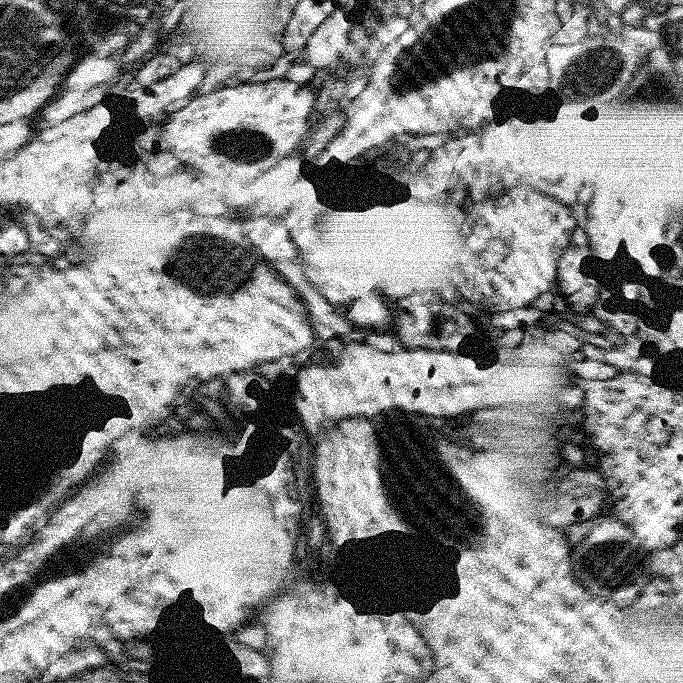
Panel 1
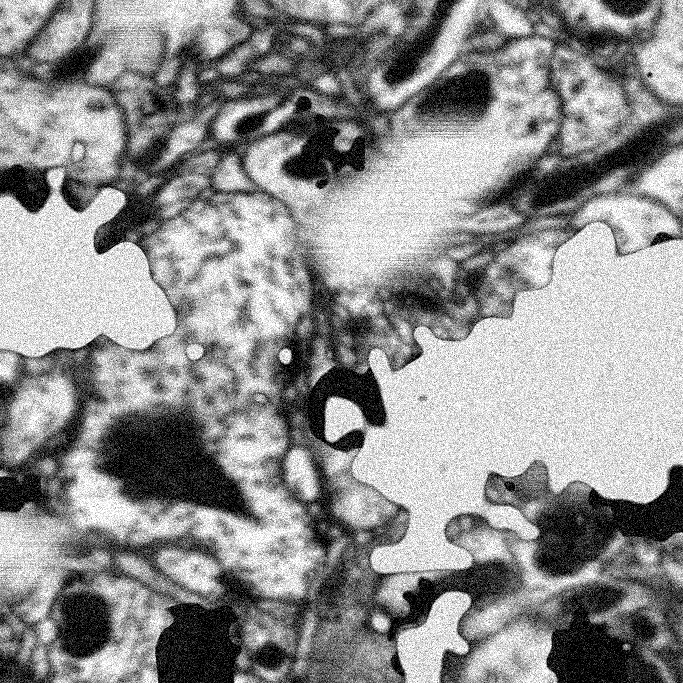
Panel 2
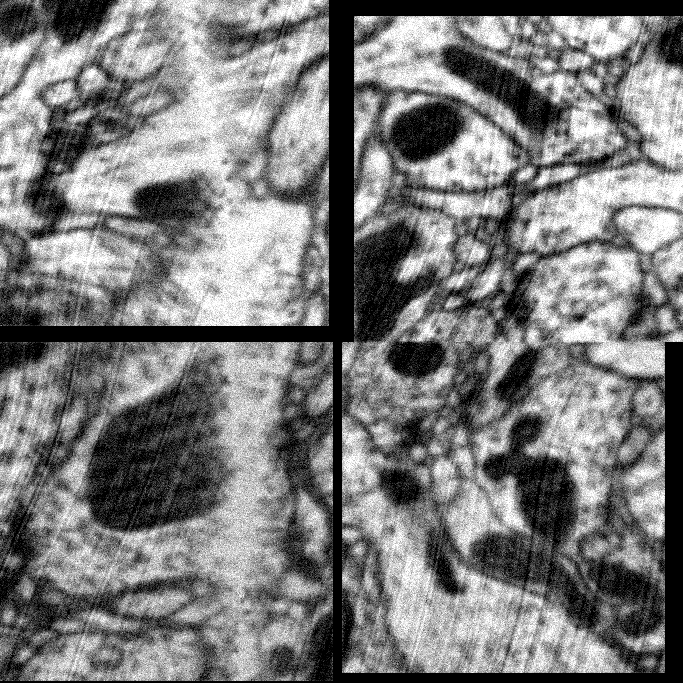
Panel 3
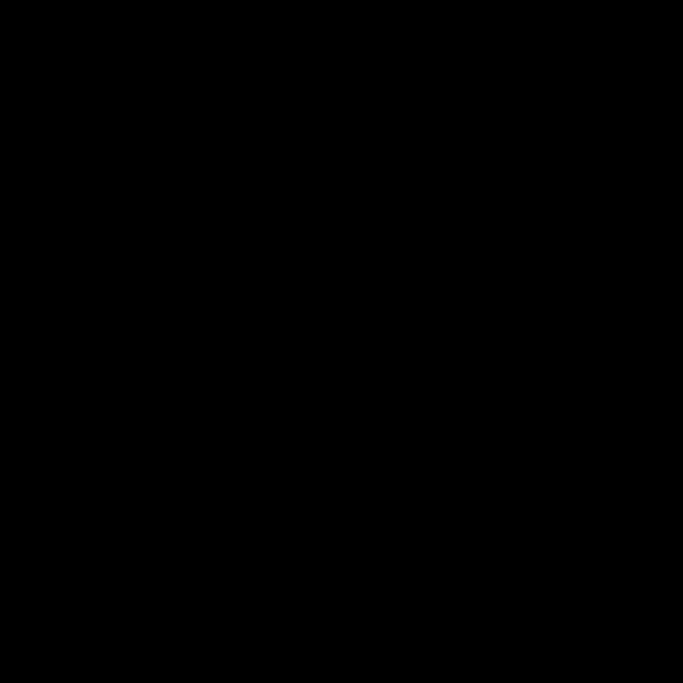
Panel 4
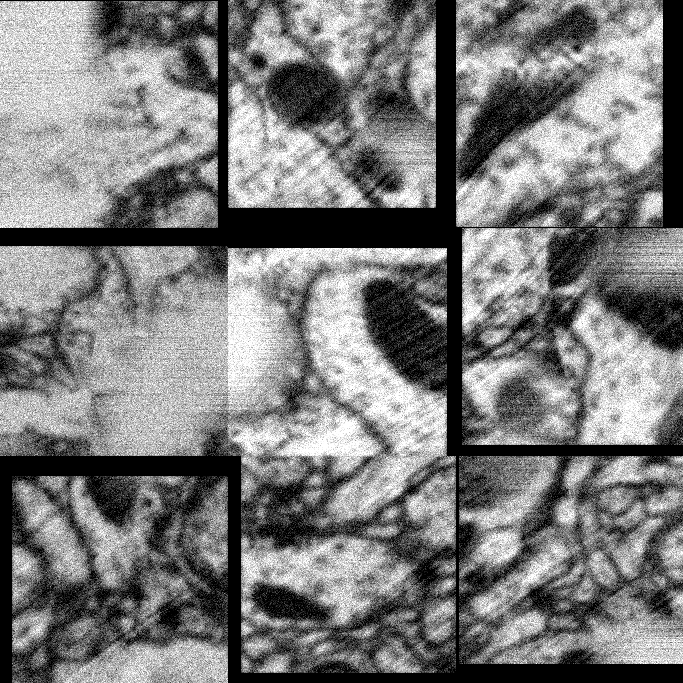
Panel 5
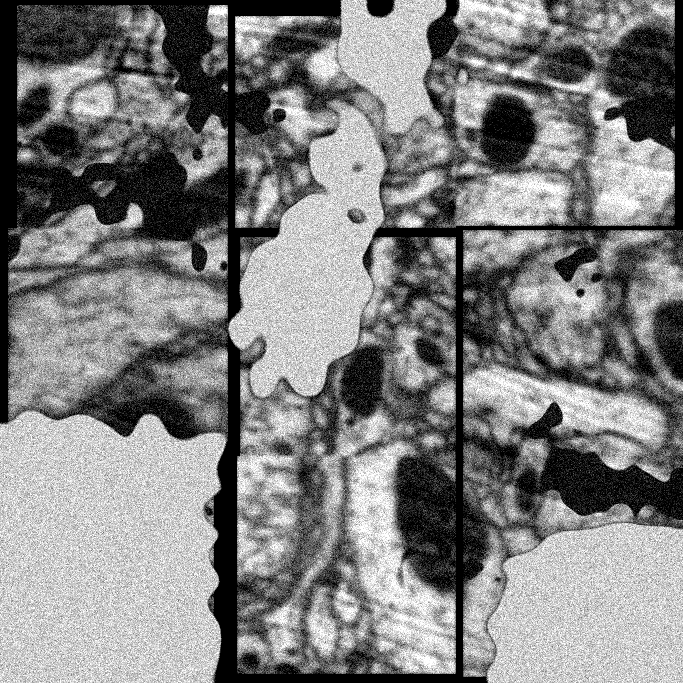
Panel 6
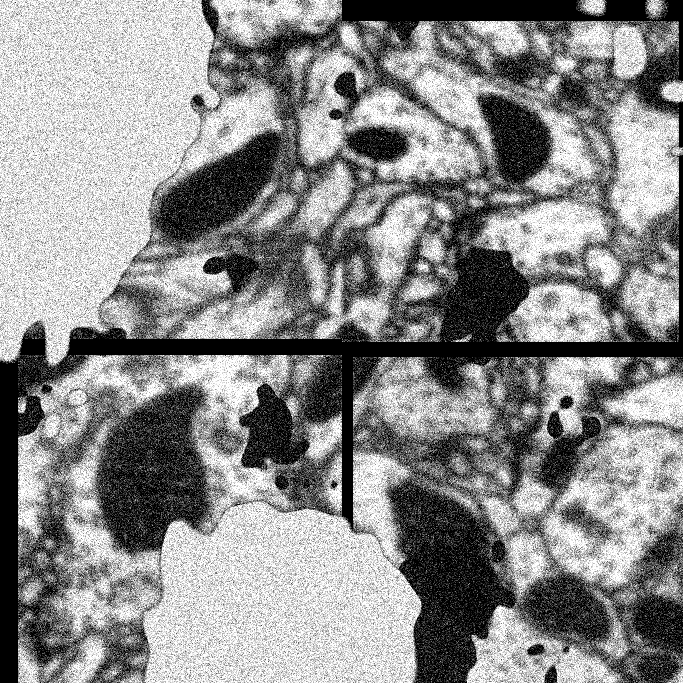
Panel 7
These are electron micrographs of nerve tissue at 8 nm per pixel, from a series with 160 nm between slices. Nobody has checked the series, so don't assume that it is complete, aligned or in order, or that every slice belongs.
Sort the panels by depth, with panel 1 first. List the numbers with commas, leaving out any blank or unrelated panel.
1, 5, 6, 7, 3, 2

